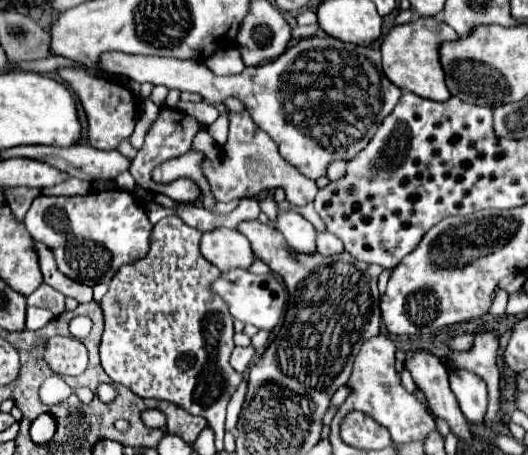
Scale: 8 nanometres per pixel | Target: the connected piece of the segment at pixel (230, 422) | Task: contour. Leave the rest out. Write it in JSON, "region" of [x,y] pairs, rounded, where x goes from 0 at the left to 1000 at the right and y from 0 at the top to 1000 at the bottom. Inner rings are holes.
{"region":[[[458,835],[458,844],[451,848],[447,866],[439,866],[439,879],[432,884],[432,914],[428,914],[428,945],[443,945],[447,927],[451,927],[451,910],[462,884],[462,866],[466,866],[466,835]]]}

